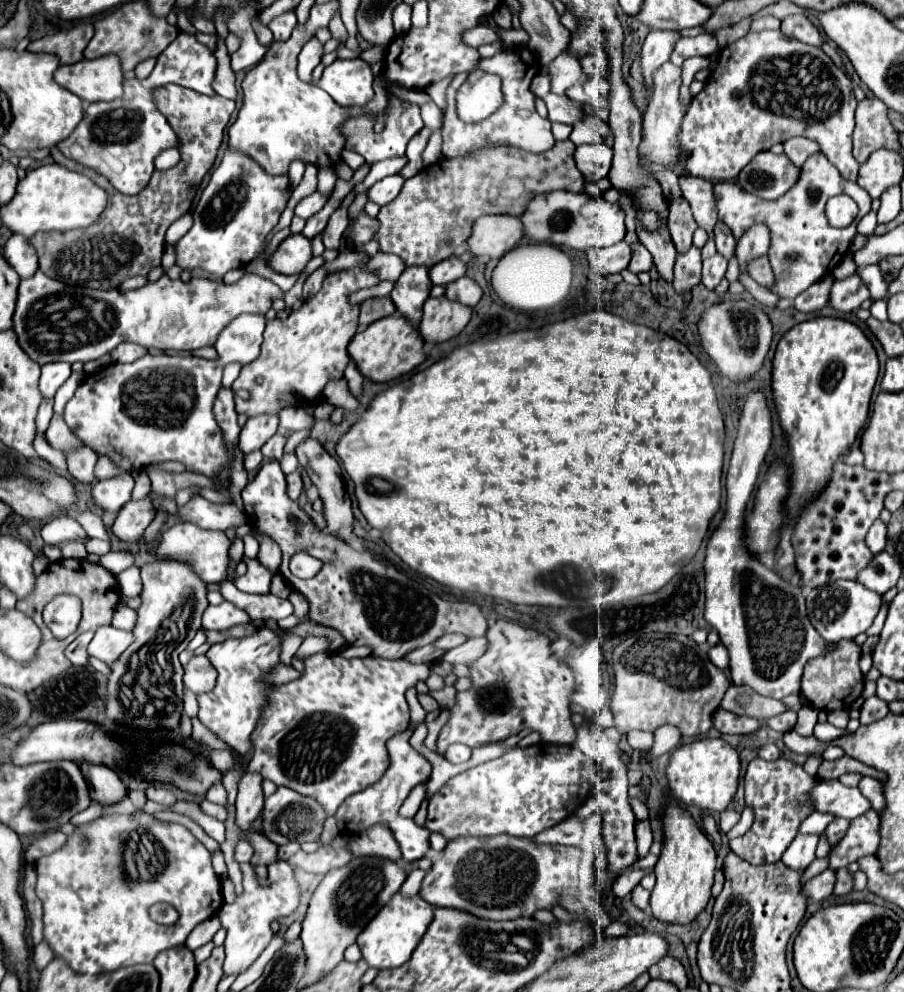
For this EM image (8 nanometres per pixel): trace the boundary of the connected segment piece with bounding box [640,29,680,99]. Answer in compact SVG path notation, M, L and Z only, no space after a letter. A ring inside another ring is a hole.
M650 31L644 47L642 47L642 55L640 55L640 69L642 69L642 79L644 79L644 89L648 99L652 97L652 73L664 65L674 49L674 43L680 39L678 33L674 31Z

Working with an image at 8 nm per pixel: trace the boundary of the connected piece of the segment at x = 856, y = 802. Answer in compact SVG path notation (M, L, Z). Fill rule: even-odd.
M818 779L816 785L810 789L808 799L812 803L814 811L830 813L834 817L842 819L856 819L864 811L870 809L870 803L856 787L846 787L838 779L826 781Z

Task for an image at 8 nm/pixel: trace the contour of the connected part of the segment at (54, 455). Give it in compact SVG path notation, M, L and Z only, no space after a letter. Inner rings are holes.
M36 435L36 441L34 441L34 447L36 447L36 453L38 453L44 461L48 461L48 463L50 463L52 467L56 467L60 473L68 475L68 463L66 463L64 453L52 449L52 447L48 445L48 441L42 439L42 437L38 437L38 435Z

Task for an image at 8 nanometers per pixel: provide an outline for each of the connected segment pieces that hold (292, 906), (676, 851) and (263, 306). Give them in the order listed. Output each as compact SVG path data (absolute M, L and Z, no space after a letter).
M276 861L268 865L270 885L260 885L252 877L252 865L242 865L244 873L244 891L236 897L232 905L224 905L218 913L222 927L228 931L224 947L226 947L226 961L224 961L224 973L242 973L246 967L252 965L252 961L266 949L270 943L270 923L276 919L284 919L292 915L300 905L300 885L296 879L294 869L286 861Z
M676 805L666 809L664 847L654 867L656 887L652 889L650 909L658 921L672 925L690 925L706 909L714 885L716 851L706 835L694 825L690 815Z
M36 271L32 277L20 281L12 329L16 331L18 343L24 349L24 353L30 359L34 359L38 365L58 363L58 361L66 361L66 363L94 361L110 353L114 347L118 347L124 341L142 347L154 347L160 351L164 349L192 351L206 345L214 345L216 339L220 337L220 331L224 331L224 327L228 327L228 323L232 323L232 319L236 319L242 313L266 315L274 299L284 299L284 291L272 281L252 273L246 273L236 285L226 285L224 281L210 281L198 277L194 277L190 283L182 283L182 281L172 281L168 275L162 275L156 283L146 283L144 287L134 291L120 291L120 289L100 291L100 289L72 287Z

